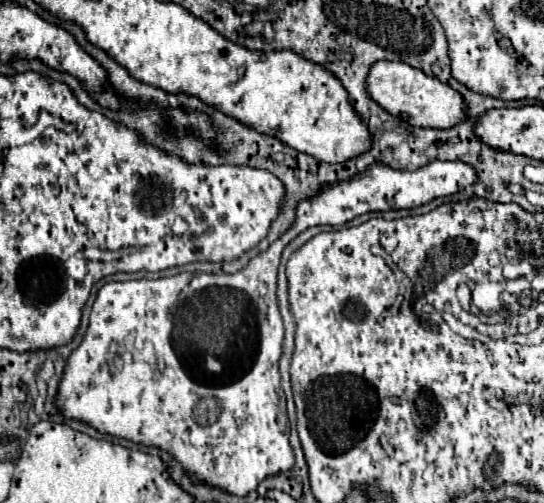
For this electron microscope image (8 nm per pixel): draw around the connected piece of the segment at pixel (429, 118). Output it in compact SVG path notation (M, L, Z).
M374 62L366 76L366 92L370 92L370 98L380 104L386 112L410 126L452 128L468 118L466 102L456 90L404 62Z

